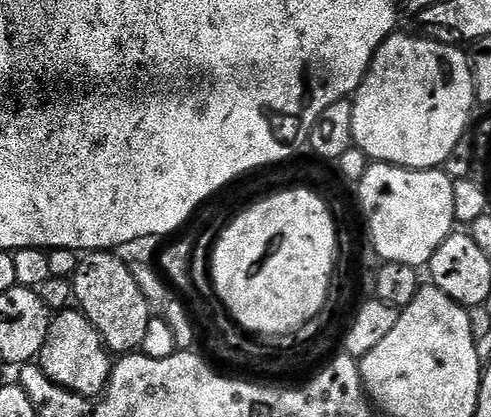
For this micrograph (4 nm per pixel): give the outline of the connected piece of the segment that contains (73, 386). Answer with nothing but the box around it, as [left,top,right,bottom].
[36,307,112,397]

